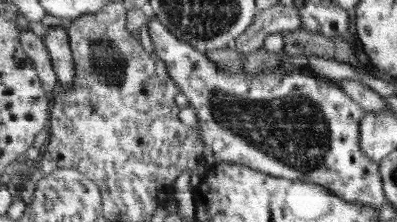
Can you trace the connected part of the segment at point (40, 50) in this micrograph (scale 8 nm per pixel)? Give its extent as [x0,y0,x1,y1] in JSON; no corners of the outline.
[19,28,60,94]

